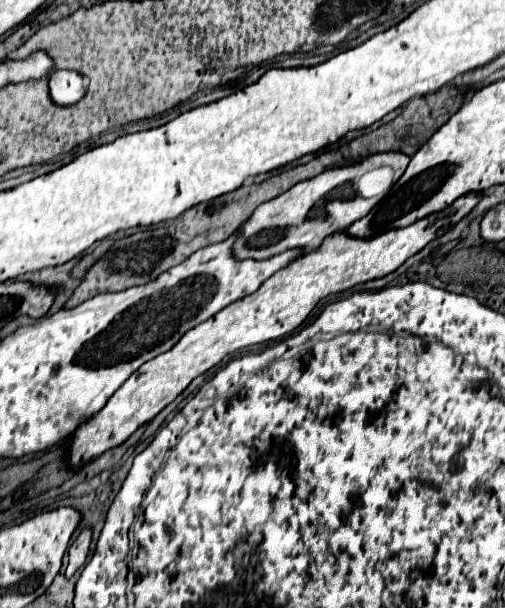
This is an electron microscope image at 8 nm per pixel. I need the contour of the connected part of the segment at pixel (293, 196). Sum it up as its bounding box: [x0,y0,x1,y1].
[234,152,410,260]

